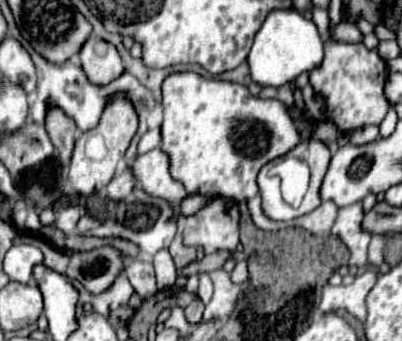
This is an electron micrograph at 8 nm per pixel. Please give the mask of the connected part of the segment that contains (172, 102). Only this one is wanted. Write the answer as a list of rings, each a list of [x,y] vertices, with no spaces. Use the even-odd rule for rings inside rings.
[[[177,71],[167,75],[161,87],[163,95],[163,125],[161,151],[169,157],[169,171],[173,179],[181,181],[189,195],[207,193],[231,201],[245,201],[259,193],[257,175],[261,167],[277,157],[283,157],[291,147],[301,143],[301,135],[289,117],[289,111],[279,99],[261,99],[251,95],[241,83],[227,83],[219,79],[205,79],[193,71]]]

